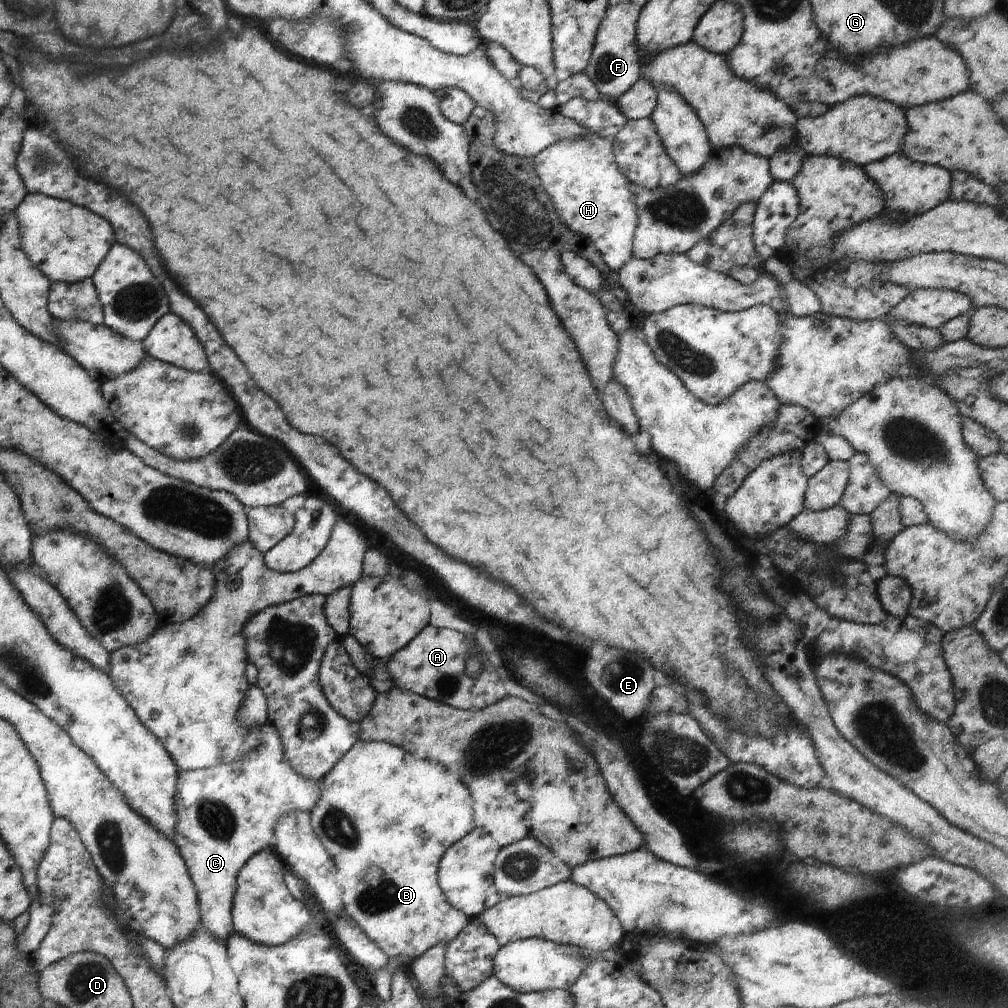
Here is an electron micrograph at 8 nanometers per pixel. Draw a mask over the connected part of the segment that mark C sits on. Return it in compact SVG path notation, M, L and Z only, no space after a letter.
M264 723L259 726L259 744L255 750L251 750L247 756L243 756L241 760L235 760L234 762L229 762L228 764L219 764L218 766L213 766L210 768L201 768L195 770L178 770L177 771L177 782L175 782L175 832L173 832L173 842L172 844L177 848L181 859L183 860L184 866L186 867L187 873L189 874L189 879L193 882L195 893L197 896L197 905L199 906L199 917L200 924L217 940L223 940L227 936L231 936L233 932L232 921L231 921L231 906L233 900L233 894L235 894L235 878L237 878L237 872L243 864L257 852L261 850L273 849L274 837L273 832L275 832L275 824L277 820L287 814L287 812L295 812L295 810L301 810L301 812L309 812L313 808L315 802L319 800L319 794L321 794L320 780L307 780L299 774L295 774L295 770L291 770L291 766L285 762L283 759L283 746L281 746L281 740L279 740L279 734L275 730L275 726L270 723Z

